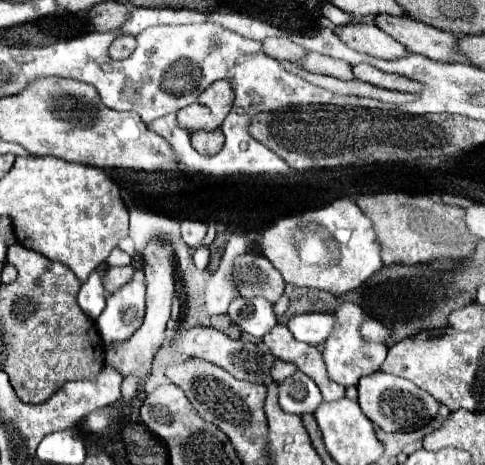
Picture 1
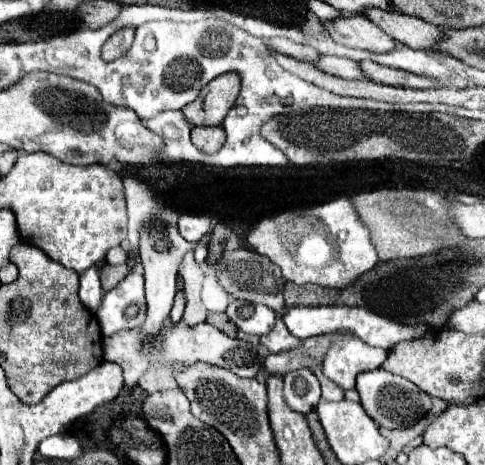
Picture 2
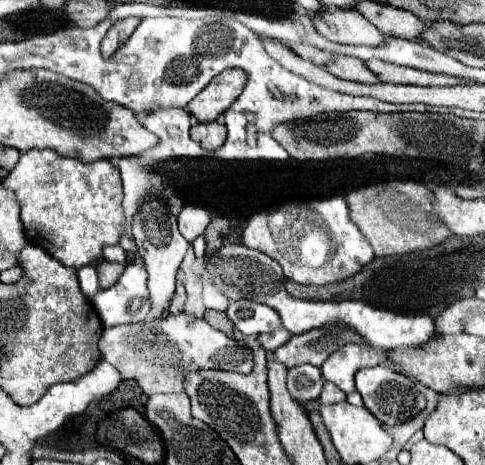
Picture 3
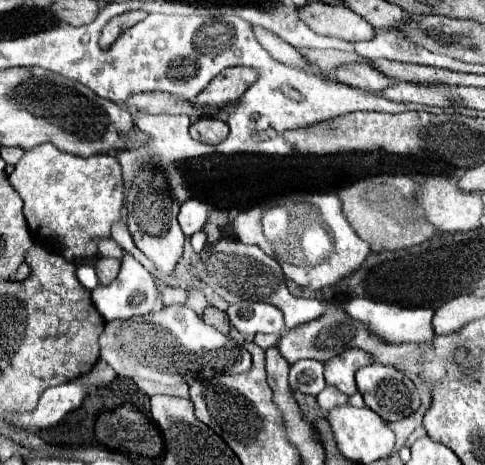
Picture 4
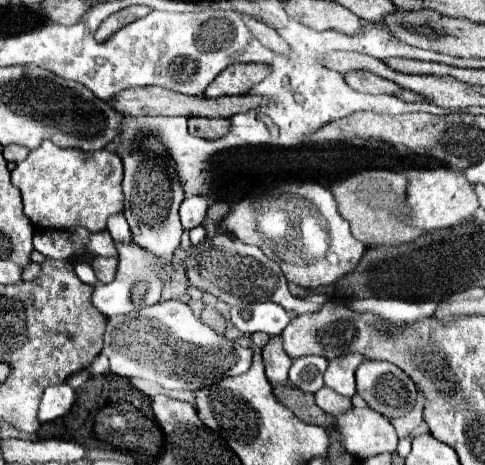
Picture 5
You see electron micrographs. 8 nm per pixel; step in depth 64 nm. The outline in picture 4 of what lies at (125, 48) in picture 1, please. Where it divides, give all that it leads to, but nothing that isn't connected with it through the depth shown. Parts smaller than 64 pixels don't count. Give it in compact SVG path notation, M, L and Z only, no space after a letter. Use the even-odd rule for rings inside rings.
M130 10L130 12L124 12L124 14L120 14L120 16L114 16L106 26L104 26L104 30L102 30L102 34L100 34L100 48L110 48L112 46L112 42L124 32L124 30L128 30L130 26L134 26L136 22L140 22L140 20L144 20L146 18L146 12L144 10Z

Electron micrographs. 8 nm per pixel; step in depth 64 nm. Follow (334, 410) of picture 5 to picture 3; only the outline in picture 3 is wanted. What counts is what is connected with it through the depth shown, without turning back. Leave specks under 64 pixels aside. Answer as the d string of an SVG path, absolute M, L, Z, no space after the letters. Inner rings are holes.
M324 382L324 390L320 394L320 402L322 404L336 404L336 402L344 402L346 400L346 394L336 388L332 382Z

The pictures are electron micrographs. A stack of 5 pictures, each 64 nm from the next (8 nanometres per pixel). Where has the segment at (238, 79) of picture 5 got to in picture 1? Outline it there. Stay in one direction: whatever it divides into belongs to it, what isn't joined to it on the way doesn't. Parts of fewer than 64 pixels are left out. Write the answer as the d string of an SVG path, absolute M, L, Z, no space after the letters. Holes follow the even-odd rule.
M218 80L216 84L210 84L196 98L194 104L178 112L178 122L182 128L190 132L216 130L224 122L224 116L228 116L232 104L234 104L232 86L226 80Z

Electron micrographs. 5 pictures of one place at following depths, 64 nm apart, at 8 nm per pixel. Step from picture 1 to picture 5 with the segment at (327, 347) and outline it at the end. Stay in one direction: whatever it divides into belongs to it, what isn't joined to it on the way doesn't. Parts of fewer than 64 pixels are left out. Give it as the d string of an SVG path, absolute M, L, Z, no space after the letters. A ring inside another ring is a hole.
M346 354L328 364L328 370L324 372L324 386L332 388L334 392L352 398L356 394L354 386L354 372L364 362L364 356L360 354Z

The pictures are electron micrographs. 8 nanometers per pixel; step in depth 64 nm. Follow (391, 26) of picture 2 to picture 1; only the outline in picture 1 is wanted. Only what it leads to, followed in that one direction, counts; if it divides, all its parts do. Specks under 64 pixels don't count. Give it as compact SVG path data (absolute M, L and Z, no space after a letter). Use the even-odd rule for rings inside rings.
M380 14L374 18L376 26L404 44L410 52L428 56L440 62L458 62L462 54L456 50L456 36L432 28L410 16L388 16Z

